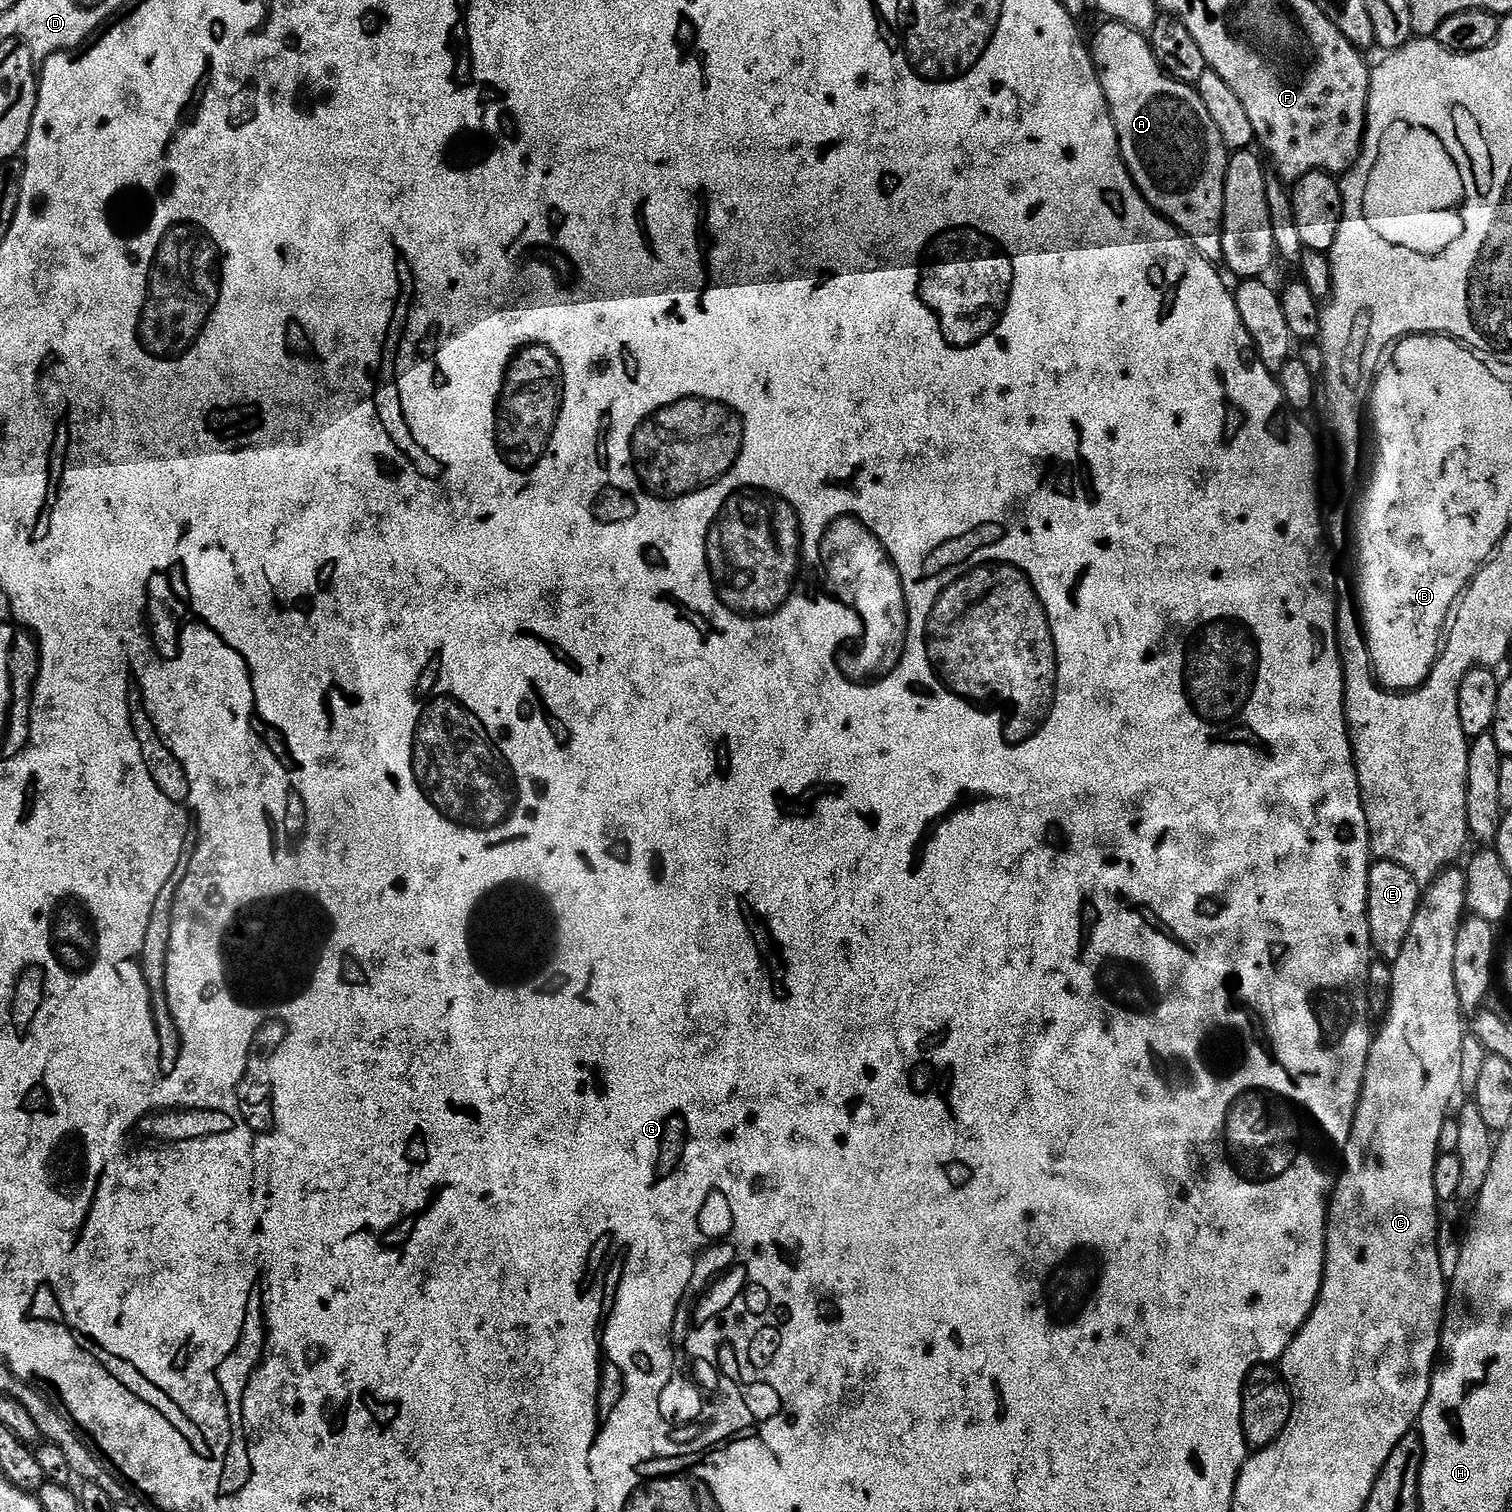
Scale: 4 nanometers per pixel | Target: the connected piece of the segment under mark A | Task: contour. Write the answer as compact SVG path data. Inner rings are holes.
M1104 22L1096 37L1090 40L1090 51L1092 65L1096 67L1096 76L1108 103L1108 115L1116 127L1120 156L1136 183L1136 189L1154 211L1190 241L1202 259L1219 261L1222 257L1219 235L1224 213L1224 183L1230 152L1224 147L1222 134L1218 134L1214 122L1210 122L1210 114L1206 114L1206 106L1202 106L1200 93L1193 85L1172 79L1156 61L1149 37L1125 24Z

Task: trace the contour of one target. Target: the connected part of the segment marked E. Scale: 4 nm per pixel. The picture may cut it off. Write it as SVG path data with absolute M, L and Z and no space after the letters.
M1376 860L1368 870L1368 925L1375 955L1391 962L1402 954L1402 946L1410 934L1410 922L1422 899L1422 885L1402 866L1389 860Z

